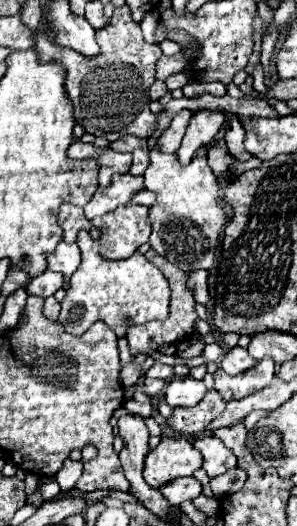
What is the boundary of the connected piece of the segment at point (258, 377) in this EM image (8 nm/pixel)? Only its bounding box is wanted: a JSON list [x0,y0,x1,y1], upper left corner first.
[214,357,274,401]

